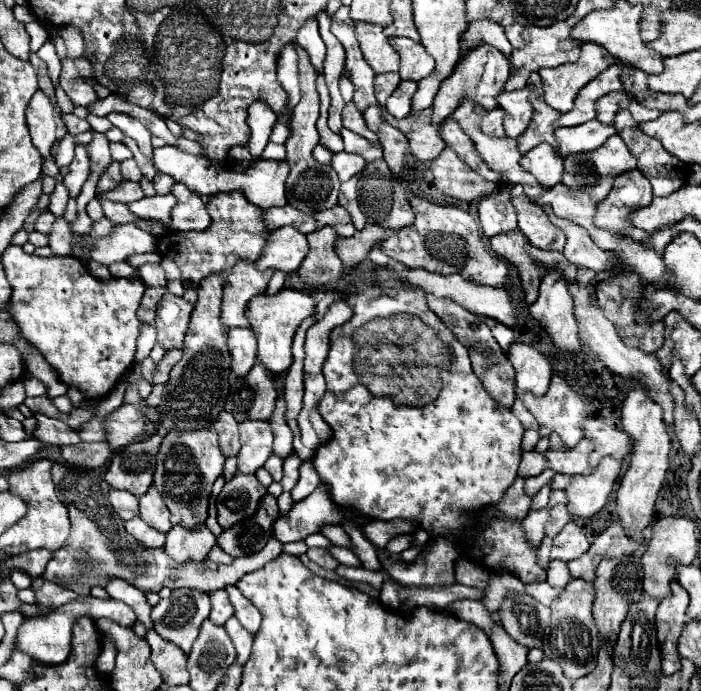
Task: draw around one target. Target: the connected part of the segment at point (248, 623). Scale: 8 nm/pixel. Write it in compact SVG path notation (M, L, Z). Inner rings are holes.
M228 586L226 592L228 592L228 598L232 600L232 606L234 606L234 610L236 610L234 616L240 620L240 624L242 624L250 634L256 634L258 628L260 628L260 612L258 612L258 608L256 608L252 602L248 602L248 600L240 594L240 590L238 590L236 586Z

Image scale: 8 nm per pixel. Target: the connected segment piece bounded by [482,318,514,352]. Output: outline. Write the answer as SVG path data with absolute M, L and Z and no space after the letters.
M482 318L482 320L490 326L496 342L498 342L500 348L504 348L504 352L506 352L506 350L512 346L512 342L514 342L514 330L510 330L508 326L504 326L504 324L500 324L500 322L492 320L492 318Z

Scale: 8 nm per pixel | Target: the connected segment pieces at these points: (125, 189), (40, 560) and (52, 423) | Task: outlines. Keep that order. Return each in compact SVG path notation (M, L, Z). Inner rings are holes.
M126 180L126 182L120 184L116 190L110 190L104 192L104 194L98 194L96 198L108 198L108 200L112 200L112 202L130 204L130 202L134 202L134 200L144 198L144 192L142 192L142 188L140 188L138 182L128 182L128 180Z
M34 550L34 552L26 552L22 556L14 556L14 560L10 562L12 566L22 568L24 572L28 572L30 576L42 576L46 564L52 560L52 552L48 550Z
M34 414L34 418L38 420L38 428L34 432L34 436L42 442L54 444L54 446L64 446L64 444L80 444L80 436L76 430L72 430L68 424L56 420L56 418L48 418L44 414Z

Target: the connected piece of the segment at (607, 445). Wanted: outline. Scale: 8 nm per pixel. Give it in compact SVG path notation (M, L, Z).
M592 416L582 422L582 430L584 430L584 436L594 442L594 450L590 454L592 466L596 466L598 460L602 460L604 456L614 456L618 460L624 460L630 454L632 440L618 426L606 424L604 420Z

